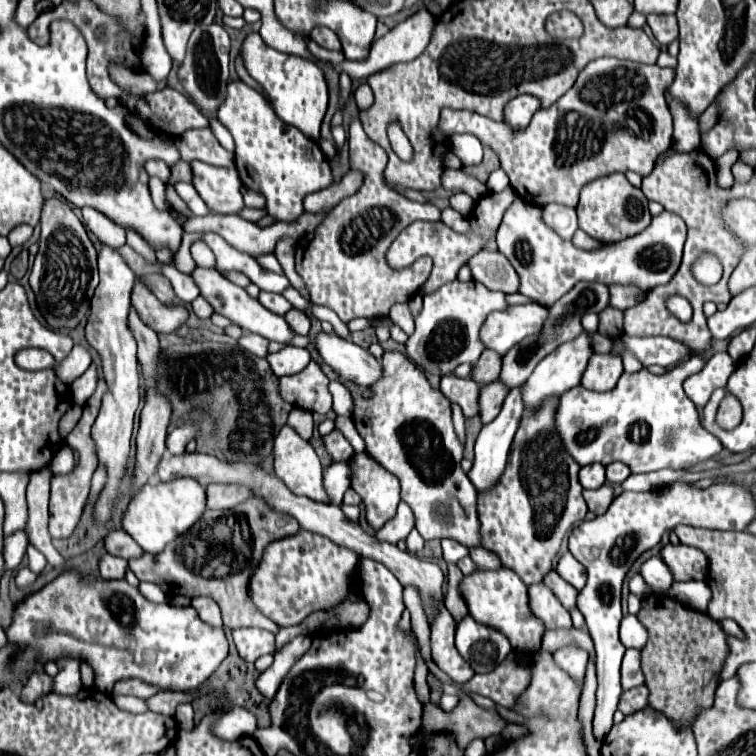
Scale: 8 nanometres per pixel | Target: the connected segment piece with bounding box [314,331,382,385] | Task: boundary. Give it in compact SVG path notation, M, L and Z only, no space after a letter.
M320 331L314 339L314 347L320 357L348 381L358 385L372 385L382 377L382 363L348 339Z

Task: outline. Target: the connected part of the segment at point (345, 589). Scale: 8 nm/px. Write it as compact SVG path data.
M298 531L296 535L274 541L266 547L262 563L254 571L248 593L256 609L280 627L298 625L306 615L318 609L332 609L342 603L354 587L352 573L356 571L358 555L326 537Z

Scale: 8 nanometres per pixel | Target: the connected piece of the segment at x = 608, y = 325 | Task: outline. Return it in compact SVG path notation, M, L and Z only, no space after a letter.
M608 307L608 309L604 309L598 317L600 317L598 333L606 335L606 337L610 337L610 339L622 335L622 317L624 317L624 311L622 311L622 309Z

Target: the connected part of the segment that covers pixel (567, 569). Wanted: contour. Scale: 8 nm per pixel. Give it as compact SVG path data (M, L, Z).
M564 553L556 565L556 571L560 573L560 577L564 577L570 585L574 585L578 591L584 587L586 583L586 571L584 567L572 557L572 553Z

